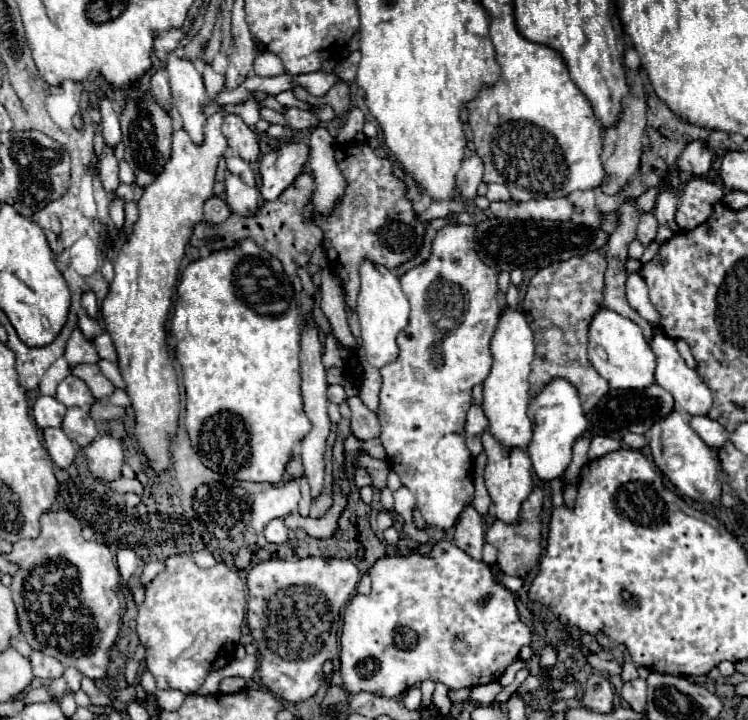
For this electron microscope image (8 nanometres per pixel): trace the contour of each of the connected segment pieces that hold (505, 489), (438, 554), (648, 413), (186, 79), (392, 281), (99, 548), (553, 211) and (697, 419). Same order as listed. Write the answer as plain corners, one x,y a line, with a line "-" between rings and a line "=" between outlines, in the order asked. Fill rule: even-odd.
484,434
484,452
488,456
484,480
488,494
492,498
490,502
490,516
496,520
502,520
506,524
518,524
520,522
520,508
522,502
530,496
534,490
534,474
532,474
532,462
524,450
514,450
508,456
500,448
500,444
492,438
492,434
=
436,542
430,556
418,552
412,552
410,556
384,556
368,574
372,578
370,594
352,596
344,610
340,672
344,690
350,694
366,690
392,698
424,680
444,682
452,690
490,684
518,658
520,648
530,644
532,632
520,622
514,594
494,582
490,566
470,558
454,542
-
486,594
492,594
488,602
484,602
-
454,640
468,646
466,654
454,650
=
652,384
648,390
610,390
590,414
592,432
608,438
622,438
624,434
646,434
654,422
666,418
674,410
674,398
658,384
=
168,54
166,72
172,88
172,100
182,116
184,130
190,134
194,144
202,144
204,140
202,128
206,122
204,108
208,104
204,80
190,60
178,58
174,54
=
362,262
360,266
360,278
362,278
362,288
358,294
358,320
360,320
360,332
362,332
362,350
366,354
366,360
382,368
398,358
398,344
396,336
408,326
408,314
410,314
410,304
408,298
404,296
400,282
396,274
384,266
376,266
372,262
=
68,510
46,512
40,518
40,524
42,524
40,536
36,540
16,542
10,556
20,556
20,560
26,560
26,566
44,566
44,562
52,562
52,558
64,558
64,562
72,562
72,566
76,566
76,574
80,574
80,590
76,590
76,602
80,602
80,606
88,610
88,618
96,622
92,646
100,646
100,650
80,650
80,654
72,654
72,666
92,680
106,678
110,650
116,644
116,636
120,632
122,614
122,596
118,590
120,572
114,562
114,556
108,546
84,540
80,532
80,522
=
540,198
528,202
492,202
490,210
498,218
516,218
516,220
570,220
574,206
566,198
=
692,416
690,426
700,434
700,438
710,446
710,448
720,448
726,440
730,440
730,434
712,418
708,416

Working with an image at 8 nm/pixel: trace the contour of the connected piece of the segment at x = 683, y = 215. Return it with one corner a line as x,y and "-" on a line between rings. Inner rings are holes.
702,178
688,180
682,188
680,204
676,210
676,222
680,230
692,230
704,224
712,216
714,204
720,202
722,196
724,196
722,186
714,182

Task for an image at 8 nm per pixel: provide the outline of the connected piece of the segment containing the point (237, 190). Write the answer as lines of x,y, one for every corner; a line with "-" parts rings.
230,174
226,178
226,202
234,214
254,216
260,208
260,192
258,188
250,188
240,178

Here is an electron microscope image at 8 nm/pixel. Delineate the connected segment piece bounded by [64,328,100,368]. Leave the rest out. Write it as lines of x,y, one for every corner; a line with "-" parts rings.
78,328
72,332
72,338
66,344
64,358
66,358
66,362
68,362
70,368
74,368
78,364
96,364
100,360
100,356
94,350
92,342
86,340

